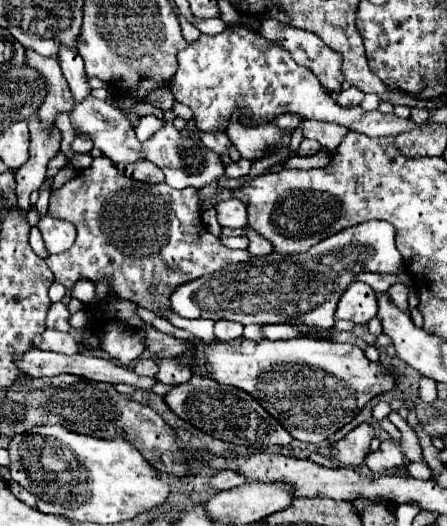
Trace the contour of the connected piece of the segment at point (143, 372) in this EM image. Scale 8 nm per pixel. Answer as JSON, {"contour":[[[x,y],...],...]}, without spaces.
{"contour":[[[137,360],[133,364],[133,370],[139,376],[155,376],[157,374],[157,362],[155,360]]]}

